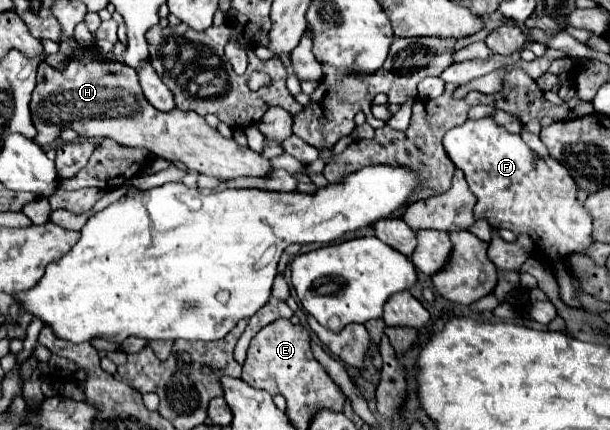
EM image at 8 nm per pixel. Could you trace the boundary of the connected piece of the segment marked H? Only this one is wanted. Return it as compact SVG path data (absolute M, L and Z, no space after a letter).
M85 47L83 49L83 59L81 61L69 61L65 71L57 71L47 63L41 63L37 69L37 87L33 91L31 99L31 115L33 123L37 129L37 145L51 145L59 133L69 127L79 133L79 137L85 139L115 139L121 145L127 147L143 147L149 149L153 155L169 159L169 161L179 161L187 169L197 171L201 175L217 177L217 179L235 179L235 177L269 177L271 175L271 161L265 159L261 153L251 151L249 147L237 145L233 139L223 137L217 129L209 127L207 121L197 115L197 113L181 113L179 109L173 109L173 113L161 113L149 101L145 99L139 77L133 69L121 63L105 63L97 57L95 47Z

